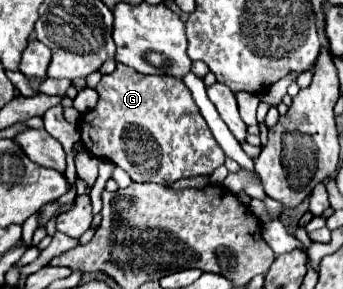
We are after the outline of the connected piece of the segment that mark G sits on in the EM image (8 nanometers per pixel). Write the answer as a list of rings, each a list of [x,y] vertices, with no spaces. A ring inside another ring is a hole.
[[[118,64],[112,74],[102,76],[94,90],[98,92],[98,104],[90,112],[82,114],[78,122],[80,142],[84,144],[86,152],[94,154],[96,158],[110,160],[112,164],[128,172],[132,182],[154,182],[162,186],[172,186],[182,178],[210,176],[218,166],[224,164],[222,148],[214,140],[206,120],[192,100],[190,90],[180,78],[170,78],[170,74],[146,76],[134,72],[124,64]]]

